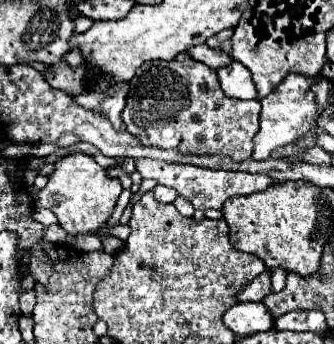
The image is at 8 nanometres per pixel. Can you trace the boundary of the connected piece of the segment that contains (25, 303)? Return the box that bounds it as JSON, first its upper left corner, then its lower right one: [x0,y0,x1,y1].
[20,291,36,315]

